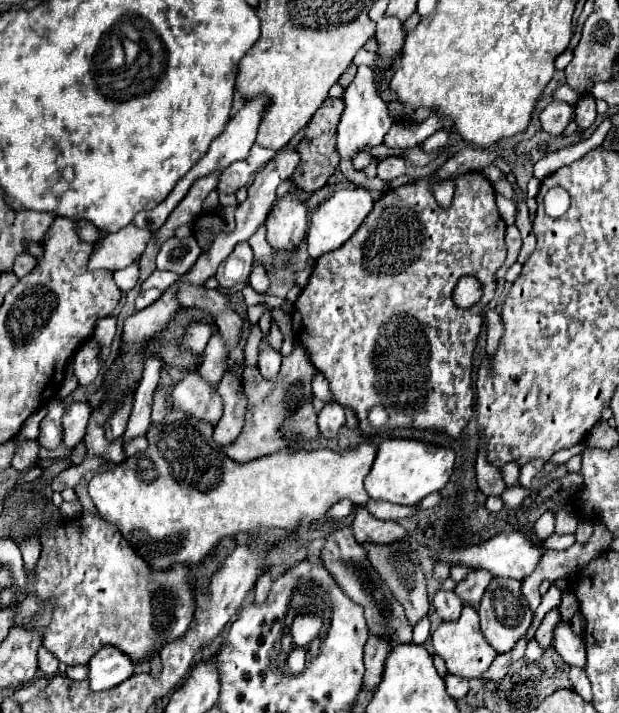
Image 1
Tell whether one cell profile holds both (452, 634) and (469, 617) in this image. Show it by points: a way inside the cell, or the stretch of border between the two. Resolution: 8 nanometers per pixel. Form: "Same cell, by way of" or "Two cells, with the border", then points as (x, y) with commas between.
Same cell, by way of (462, 627)

